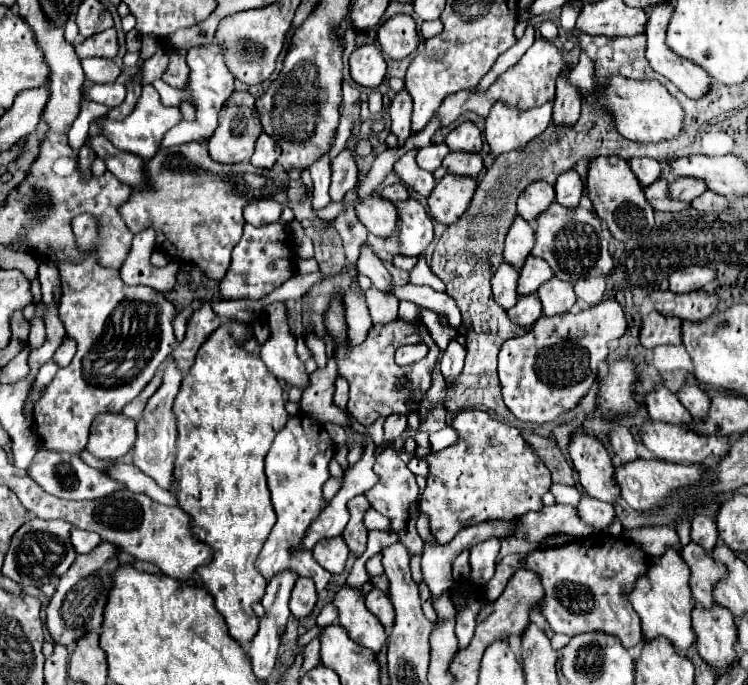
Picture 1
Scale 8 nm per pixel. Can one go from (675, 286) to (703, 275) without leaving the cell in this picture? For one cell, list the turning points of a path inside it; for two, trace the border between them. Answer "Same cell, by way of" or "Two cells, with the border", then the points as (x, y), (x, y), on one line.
Same cell, by way of (686, 280)

